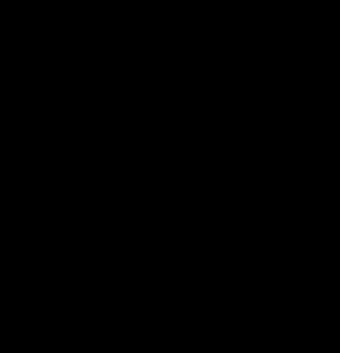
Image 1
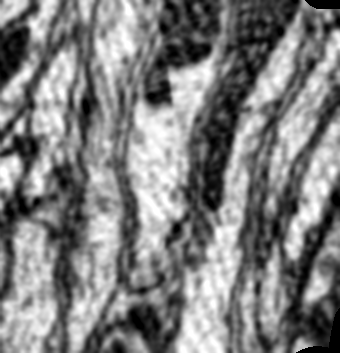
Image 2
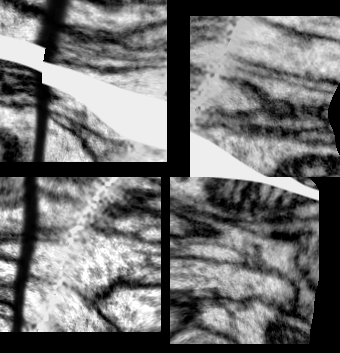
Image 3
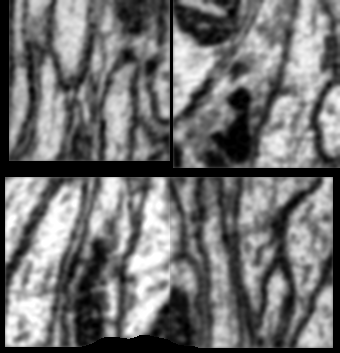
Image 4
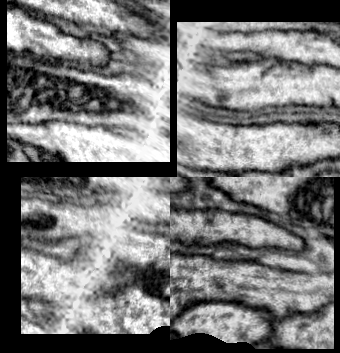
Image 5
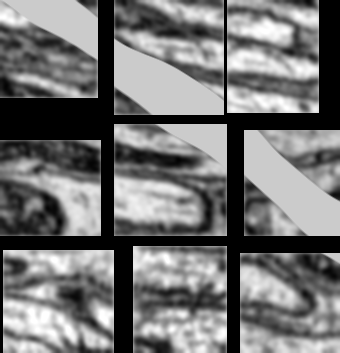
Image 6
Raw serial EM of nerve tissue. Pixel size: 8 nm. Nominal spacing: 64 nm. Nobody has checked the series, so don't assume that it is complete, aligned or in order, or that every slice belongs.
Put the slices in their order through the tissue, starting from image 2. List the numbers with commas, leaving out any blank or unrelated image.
2, 6, 5, 3, 4

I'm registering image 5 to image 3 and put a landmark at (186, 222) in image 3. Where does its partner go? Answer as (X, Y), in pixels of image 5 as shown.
(267, 230)

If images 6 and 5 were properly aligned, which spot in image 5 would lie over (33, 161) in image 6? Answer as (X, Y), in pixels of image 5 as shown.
(41, 115)

